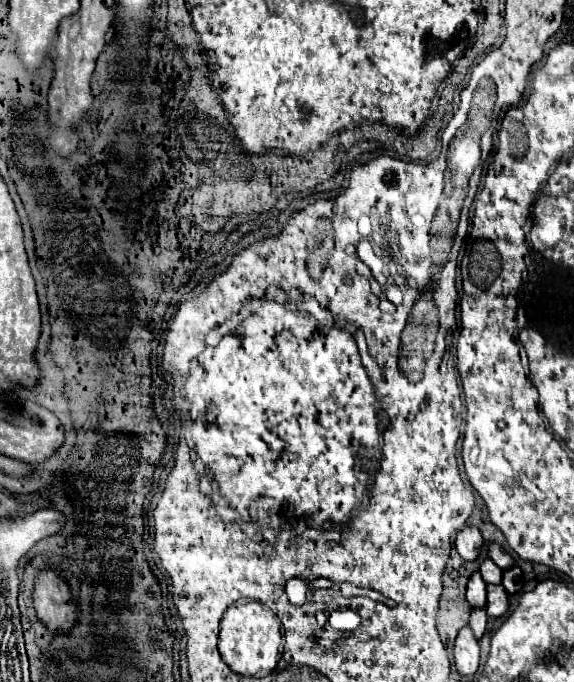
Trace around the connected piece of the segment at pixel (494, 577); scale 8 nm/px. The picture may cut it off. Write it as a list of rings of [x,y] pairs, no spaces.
[[[485,558],[479,566],[479,572],[487,584],[501,584],[501,568],[493,564],[491,558]]]

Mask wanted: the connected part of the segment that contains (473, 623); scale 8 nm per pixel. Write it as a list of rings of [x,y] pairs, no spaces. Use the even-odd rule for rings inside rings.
[[[473,608],[471,612],[471,620],[469,620],[469,626],[473,628],[475,636],[481,638],[483,632],[485,632],[485,626],[487,626],[487,614],[483,608]]]

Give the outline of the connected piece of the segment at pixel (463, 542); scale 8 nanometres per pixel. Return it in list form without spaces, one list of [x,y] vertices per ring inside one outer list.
[[[465,526],[455,538],[455,548],[463,560],[469,560],[469,562],[475,560],[483,548],[483,536],[481,536],[479,528]]]

